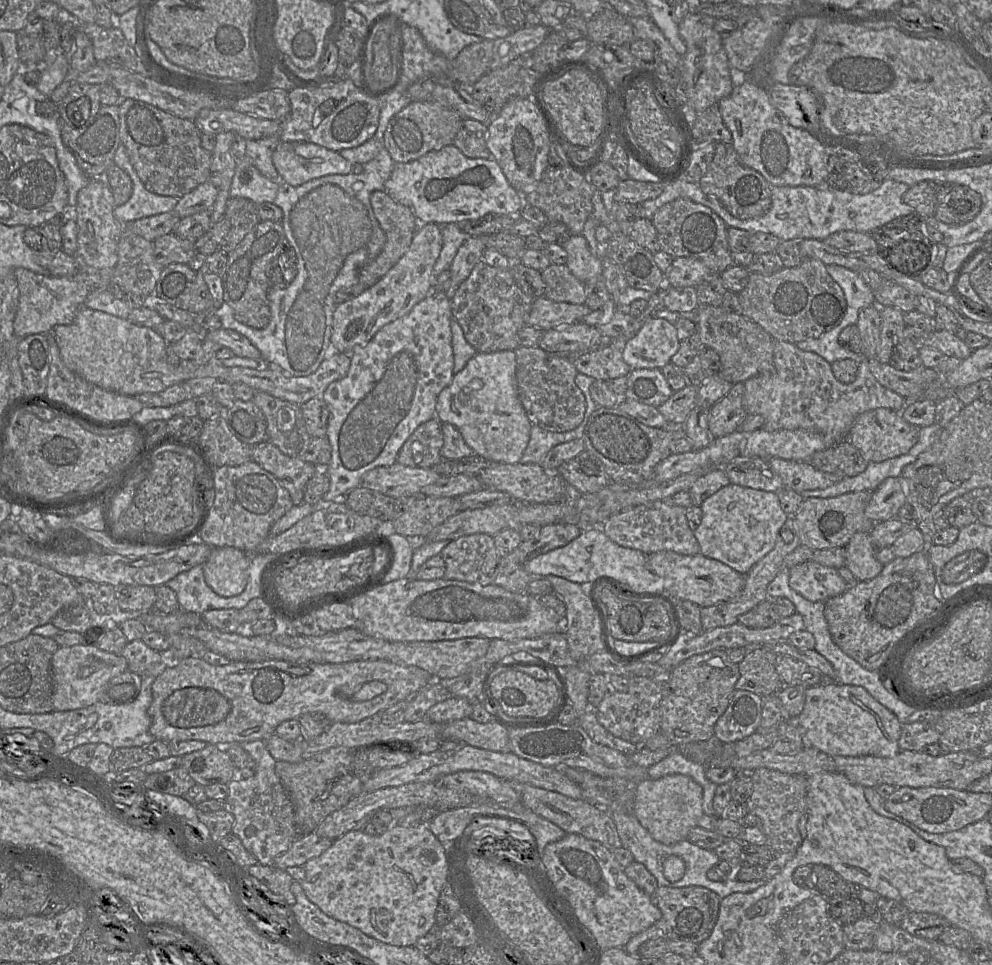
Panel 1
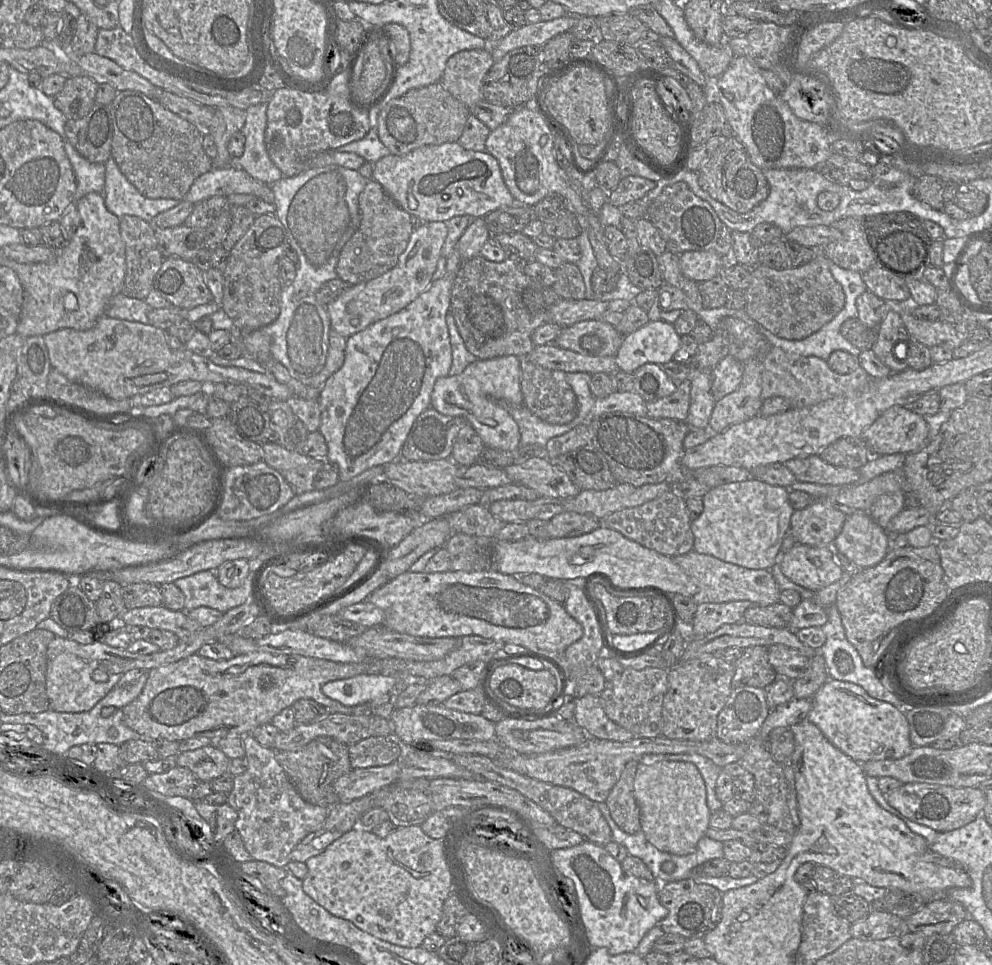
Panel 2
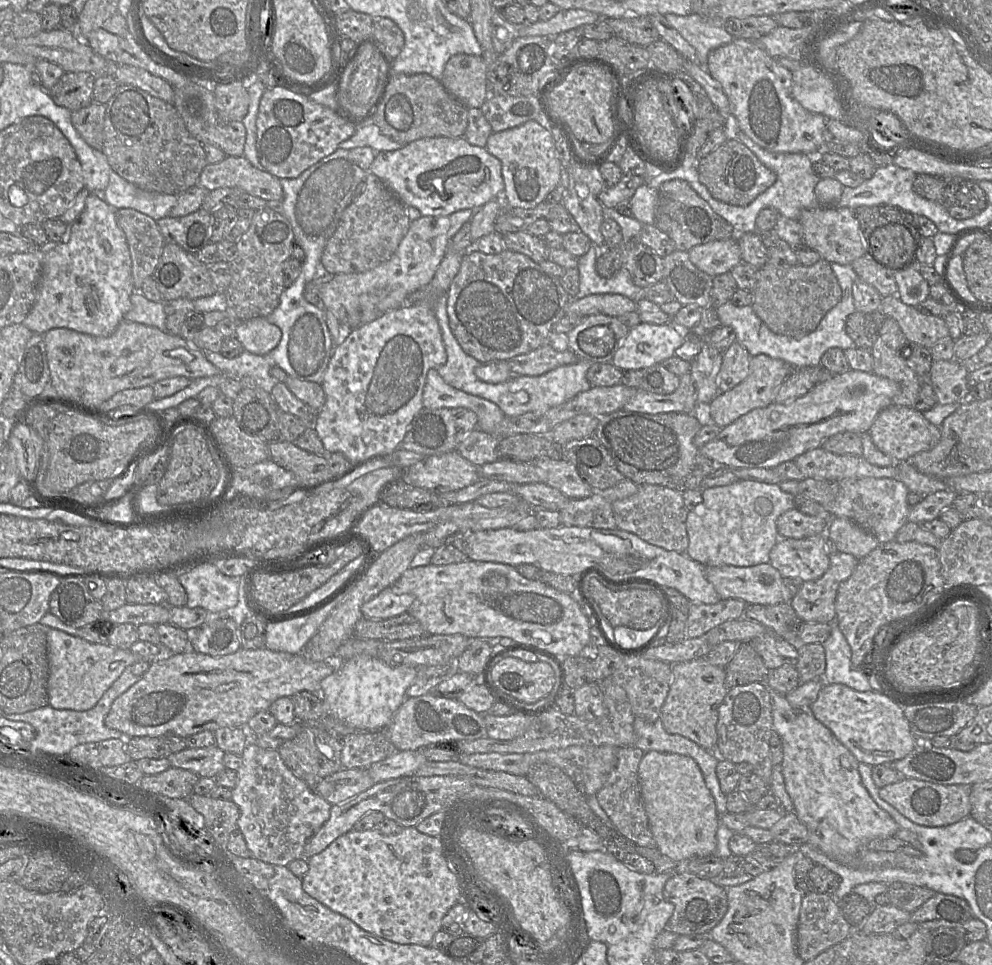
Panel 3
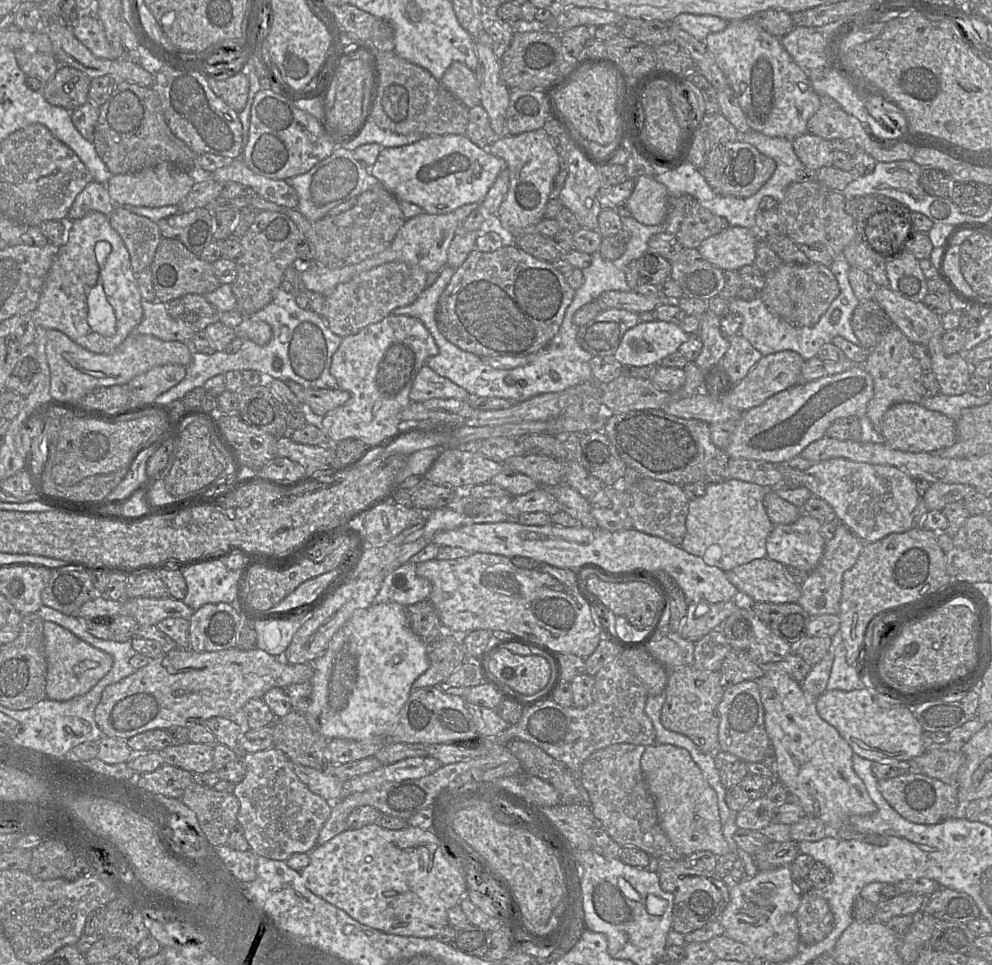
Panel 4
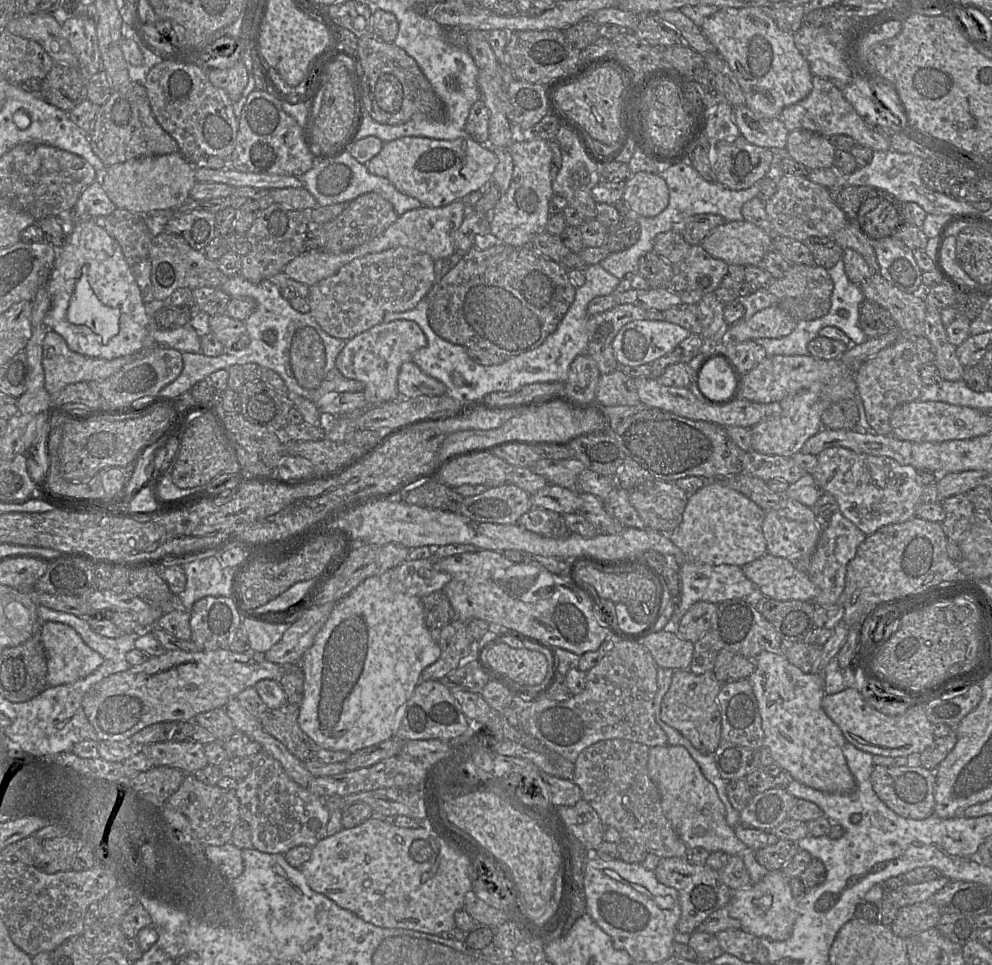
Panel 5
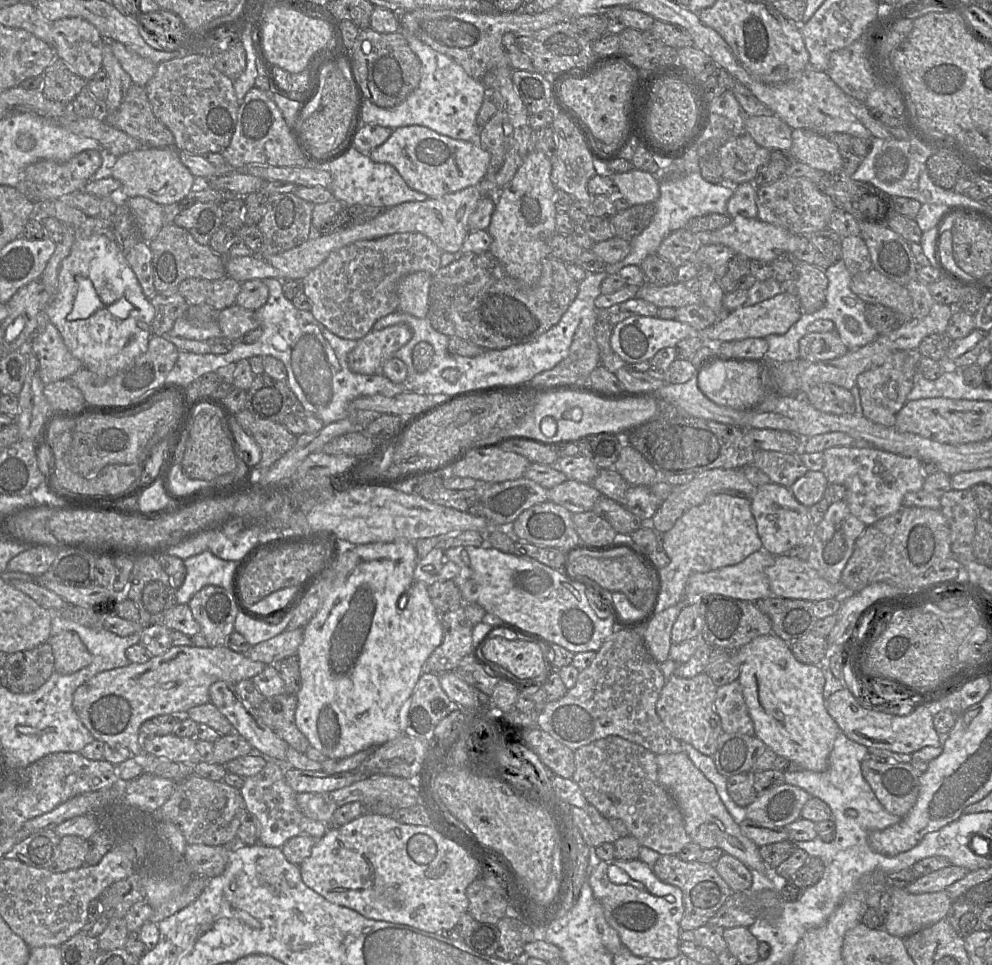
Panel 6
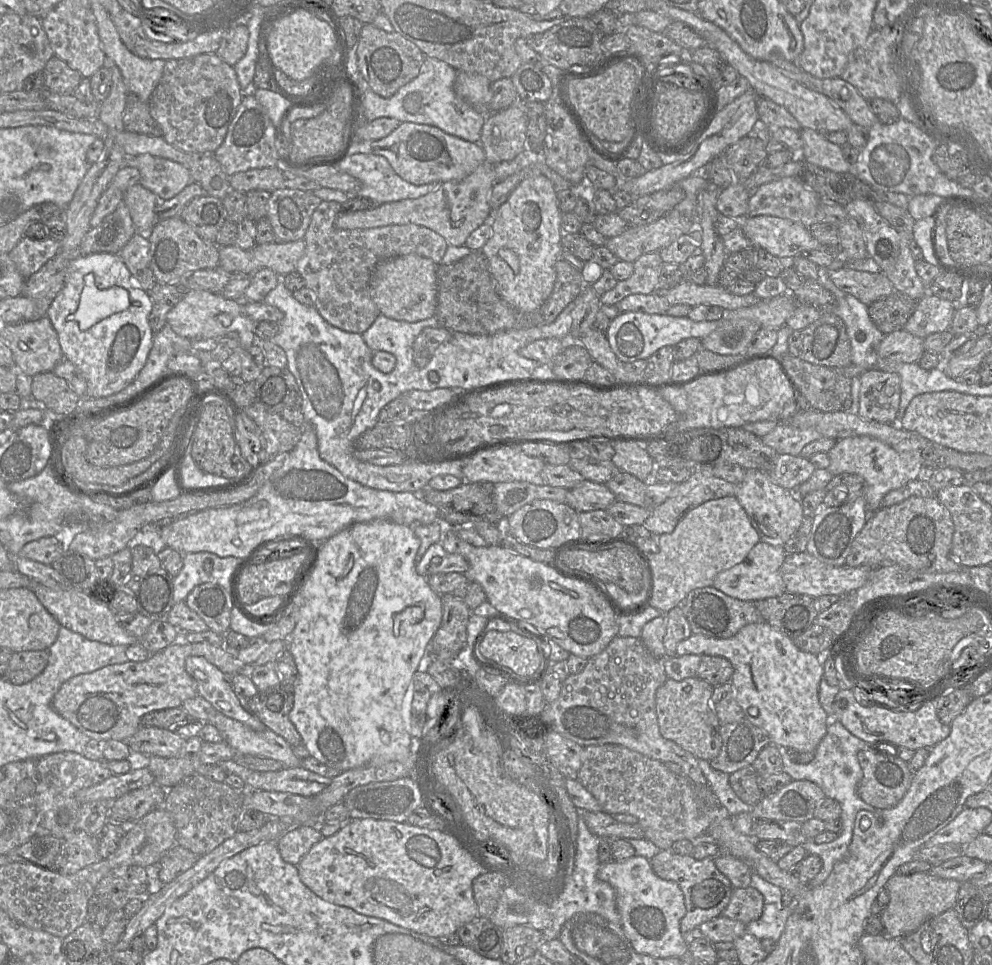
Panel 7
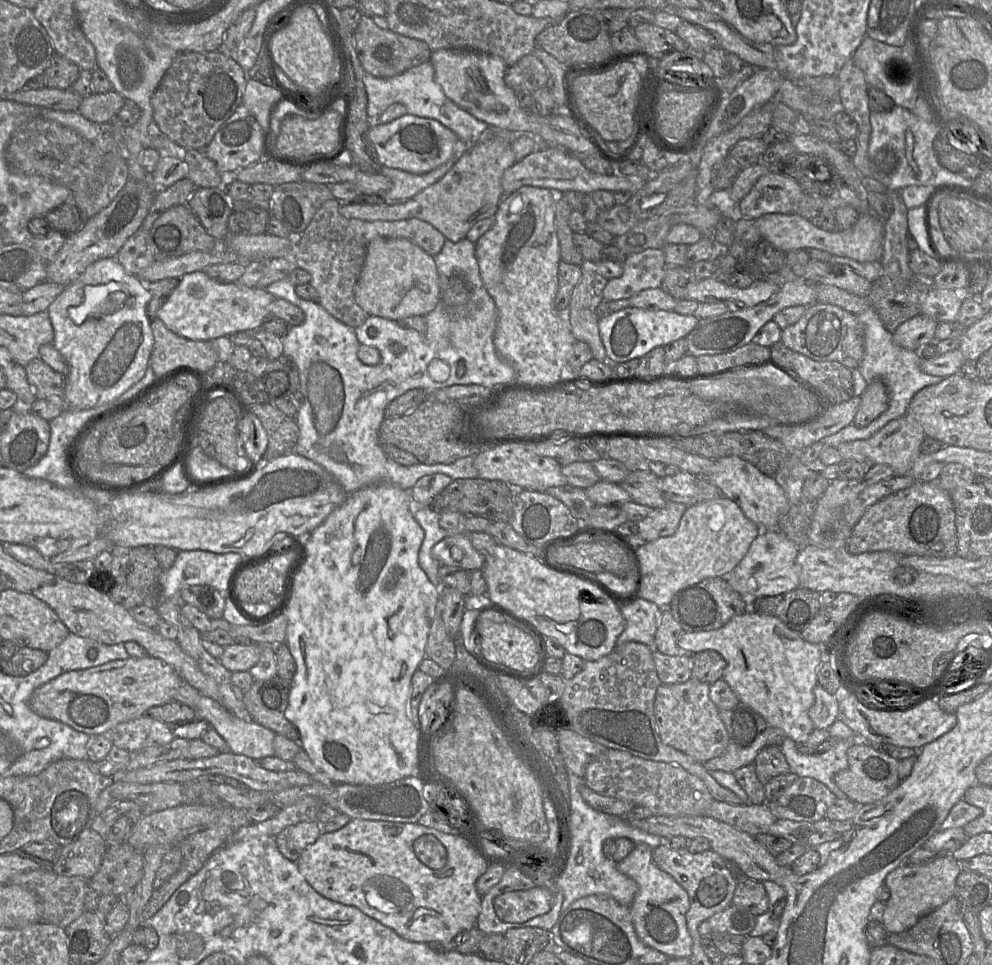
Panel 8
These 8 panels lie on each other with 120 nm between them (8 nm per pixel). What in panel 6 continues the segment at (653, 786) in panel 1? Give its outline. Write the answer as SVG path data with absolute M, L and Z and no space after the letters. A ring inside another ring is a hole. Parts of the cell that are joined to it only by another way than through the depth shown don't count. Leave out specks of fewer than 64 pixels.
M684 752L656 755L658 766L658 781L670 794L680 809L685 831L691 842L698 844L702 849L720 848L749 869L755 869L761 874L773 879L772 870L767 867L759 848L753 841L744 836L724 804L722 803L715 786L704 774L695 767Z

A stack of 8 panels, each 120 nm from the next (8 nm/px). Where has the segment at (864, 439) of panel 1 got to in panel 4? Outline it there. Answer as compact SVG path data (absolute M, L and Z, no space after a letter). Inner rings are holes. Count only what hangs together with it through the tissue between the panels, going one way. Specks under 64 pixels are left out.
M897 403L883 415L881 435L885 444L896 450L914 453L933 452L954 444L955 420L928 410L921 403Z

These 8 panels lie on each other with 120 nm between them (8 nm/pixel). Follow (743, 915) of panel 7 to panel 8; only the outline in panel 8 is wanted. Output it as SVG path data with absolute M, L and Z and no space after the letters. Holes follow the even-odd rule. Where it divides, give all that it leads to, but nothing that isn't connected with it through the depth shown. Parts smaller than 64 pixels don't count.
M743 876L738 878L732 904L747 909L755 916L770 909L768 895L762 882Z

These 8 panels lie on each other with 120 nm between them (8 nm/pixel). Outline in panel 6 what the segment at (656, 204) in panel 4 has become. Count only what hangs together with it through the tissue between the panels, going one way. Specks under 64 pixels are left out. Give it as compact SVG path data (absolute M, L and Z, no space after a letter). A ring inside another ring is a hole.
M633 169L612 174L611 179L630 206L654 204L659 199L660 179L649 172Z

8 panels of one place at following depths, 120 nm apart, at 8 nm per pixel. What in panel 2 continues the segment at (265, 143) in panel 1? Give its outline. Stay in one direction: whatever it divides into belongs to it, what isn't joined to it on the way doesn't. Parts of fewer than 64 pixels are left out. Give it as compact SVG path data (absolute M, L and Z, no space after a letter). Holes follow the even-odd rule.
M259 103L250 106L246 110L246 120L242 129L245 137L245 149L238 159L232 159L232 164L246 171L250 176L268 185L279 181L284 177L279 168L272 162L265 146L265 130L267 126L267 103Z

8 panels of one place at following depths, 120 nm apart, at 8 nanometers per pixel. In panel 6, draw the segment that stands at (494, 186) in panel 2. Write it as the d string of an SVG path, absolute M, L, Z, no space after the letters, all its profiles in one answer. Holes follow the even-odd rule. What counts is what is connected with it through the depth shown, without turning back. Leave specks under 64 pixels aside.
M419 125L393 129L389 138L371 151L369 157L374 162L392 165L410 188L426 194L428 198L439 198L469 186L477 186L485 177L491 160L491 154L478 142L453 139Z

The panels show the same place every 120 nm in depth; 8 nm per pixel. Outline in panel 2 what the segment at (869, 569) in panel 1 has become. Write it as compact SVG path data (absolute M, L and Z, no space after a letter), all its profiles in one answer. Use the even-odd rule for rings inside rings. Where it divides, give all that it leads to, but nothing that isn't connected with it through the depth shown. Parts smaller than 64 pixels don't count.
M854 512L846 516L832 548L847 558L853 569L869 568L886 556L887 533L868 512Z

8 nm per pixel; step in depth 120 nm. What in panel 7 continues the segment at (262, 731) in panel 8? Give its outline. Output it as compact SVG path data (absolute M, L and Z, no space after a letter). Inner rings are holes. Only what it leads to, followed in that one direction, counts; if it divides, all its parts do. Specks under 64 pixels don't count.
M218 711L211 724L218 729L223 740L238 756L270 758L283 763L285 767L301 766L302 760L295 755L288 741L268 728L262 731L252 730Z

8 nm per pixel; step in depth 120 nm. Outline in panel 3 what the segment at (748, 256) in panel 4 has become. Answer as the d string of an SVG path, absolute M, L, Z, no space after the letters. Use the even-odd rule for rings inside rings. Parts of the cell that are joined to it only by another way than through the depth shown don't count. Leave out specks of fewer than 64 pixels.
M736 237L694 246L688 254L690 261L698 269L712 277L729 273L742 262Z

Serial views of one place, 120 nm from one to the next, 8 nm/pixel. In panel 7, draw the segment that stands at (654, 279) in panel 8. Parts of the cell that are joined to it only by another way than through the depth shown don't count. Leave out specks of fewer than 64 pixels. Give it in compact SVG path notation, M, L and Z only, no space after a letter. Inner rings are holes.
M659 252L644 254L633 262L633 274L600 296L601 305L616 305L632 294L651 294L657 291L657 282L663 261Z

